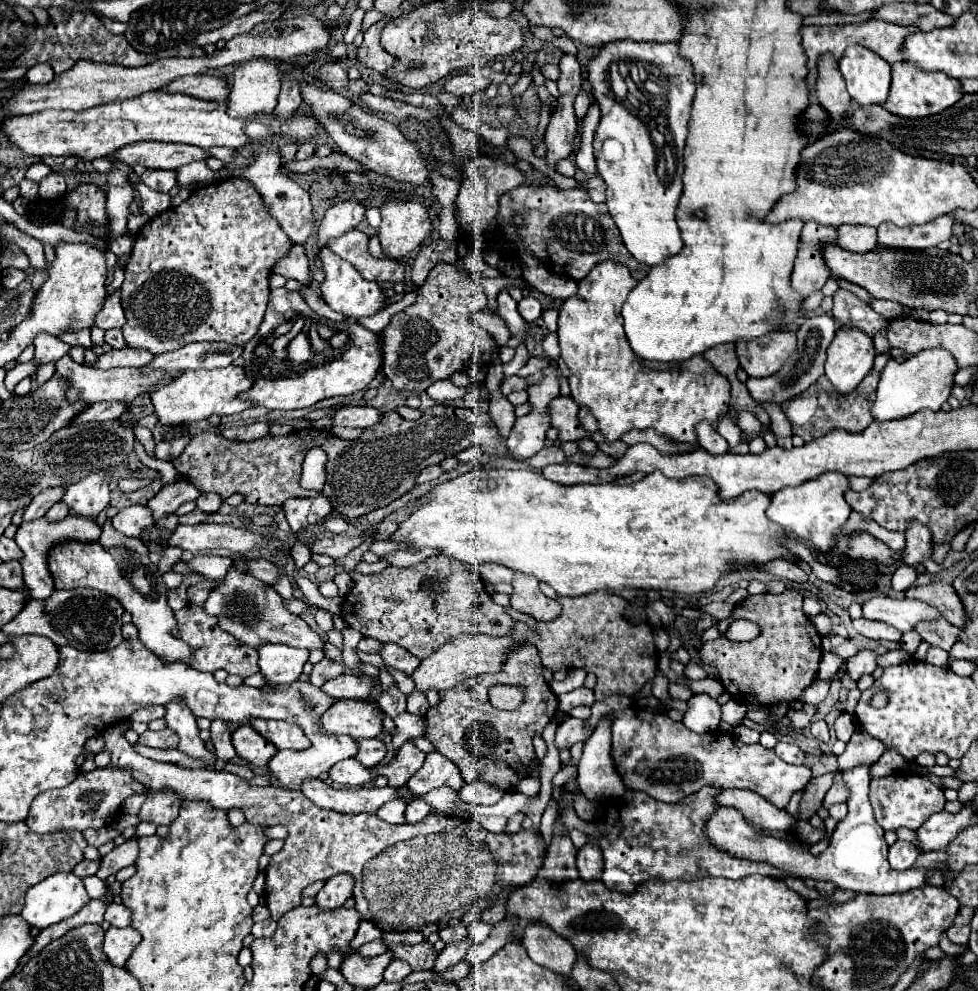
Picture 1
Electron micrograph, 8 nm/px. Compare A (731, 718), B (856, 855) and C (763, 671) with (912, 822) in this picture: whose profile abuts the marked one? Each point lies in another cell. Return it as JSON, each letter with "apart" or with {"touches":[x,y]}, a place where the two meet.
{"A":"apart","B":{"touches":[872,808]},"C":"apart"}

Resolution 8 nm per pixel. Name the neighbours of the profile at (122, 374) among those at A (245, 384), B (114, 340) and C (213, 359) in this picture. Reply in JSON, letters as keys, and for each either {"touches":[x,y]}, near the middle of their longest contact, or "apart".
{"A":{"touches":[173,378]},"B":"apart","C":{"touches":[164,369]}}

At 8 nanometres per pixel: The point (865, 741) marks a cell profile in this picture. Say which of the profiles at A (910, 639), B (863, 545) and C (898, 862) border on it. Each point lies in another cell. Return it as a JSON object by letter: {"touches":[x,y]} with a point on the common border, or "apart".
{"A":"apart","B":"apart","C":"apart"}

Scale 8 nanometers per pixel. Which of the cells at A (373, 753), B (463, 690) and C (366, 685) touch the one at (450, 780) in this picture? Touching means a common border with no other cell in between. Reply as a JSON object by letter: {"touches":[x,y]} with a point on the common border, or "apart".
{"A":"apart","B":{"touches":[452,762]},"C":"apart"}

